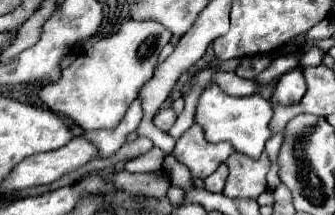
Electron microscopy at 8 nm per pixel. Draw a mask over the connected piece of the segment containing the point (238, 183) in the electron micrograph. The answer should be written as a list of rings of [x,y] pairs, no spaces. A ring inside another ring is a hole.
[[[231,154],[225,162],[229,166],[229,178],[223,188],[223,194],[229,198],[257,198],[267,190],[265,174],[271,168],[267,154],[259,160],[251,160],[243,154]]]

